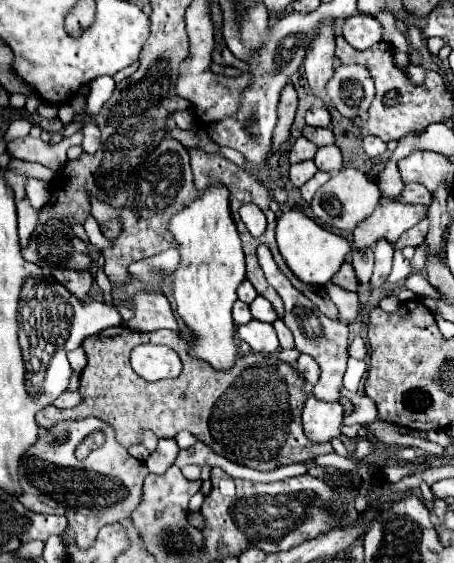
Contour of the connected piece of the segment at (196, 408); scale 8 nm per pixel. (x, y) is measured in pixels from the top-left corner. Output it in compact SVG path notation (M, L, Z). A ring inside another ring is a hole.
M111 327L99 335L87 337L81 347L89 359L81 373L81 403L71 409L57 409L53 405L41 409L37 413L37 423L43 429L51 429L53 423L63 419L97 417L115 429L117 443L123 447L141 443L143 429L155 431L157 437L175 437L179 431L187 429L215 453L259 471L333 453L331 443L311 443L311 439L303 435L303 381L287 363L283 363L283 367L269 367L267 357L249 353L241 357L233 369L215 371L209 363L189 355L189 339L183 339L179 333L169 329L141 333L129 331L127 327ZM141 343L171 347L183 361L183 373L179 379L151 383L139 377L129 363L129 353L133 351L133 345Z

